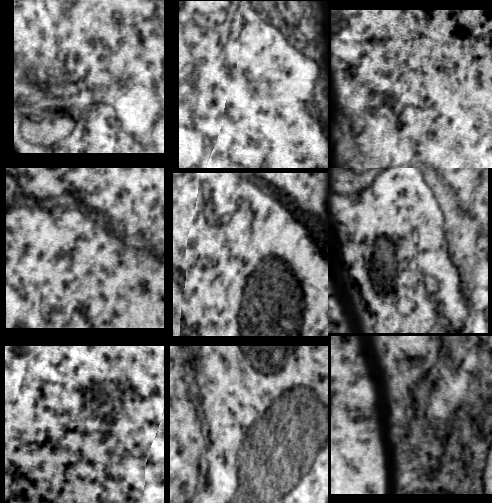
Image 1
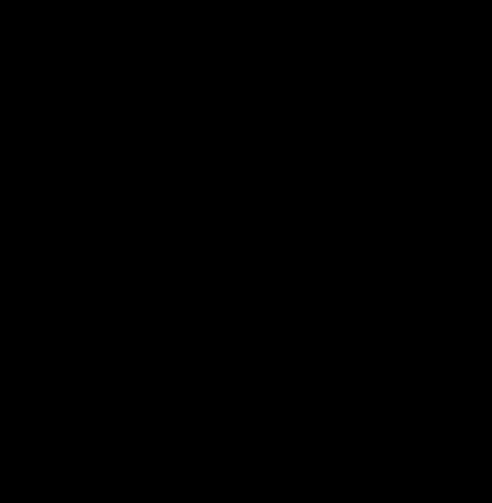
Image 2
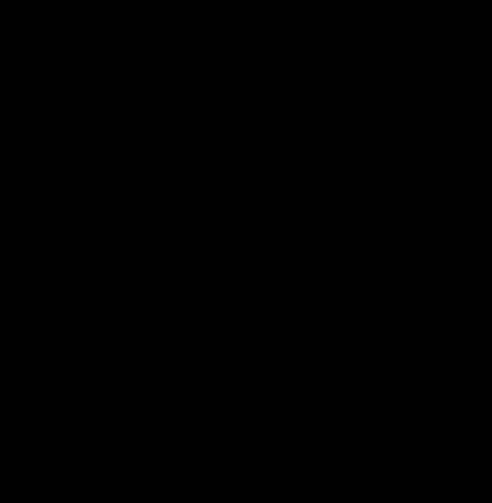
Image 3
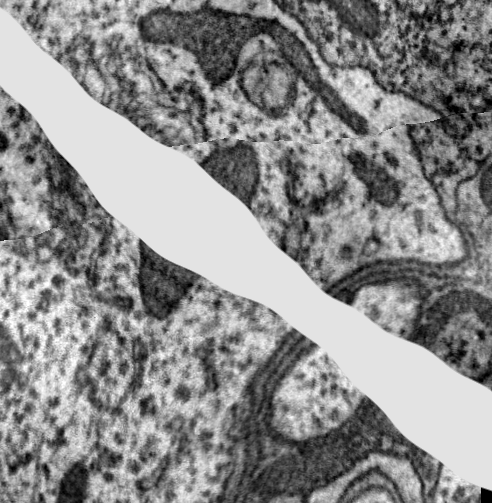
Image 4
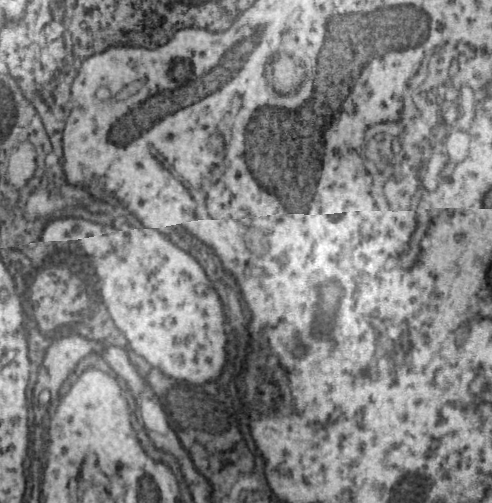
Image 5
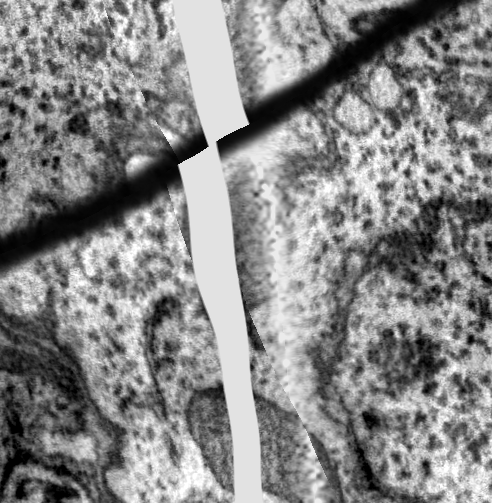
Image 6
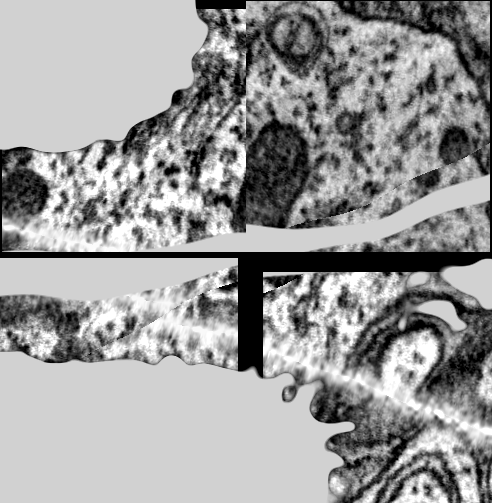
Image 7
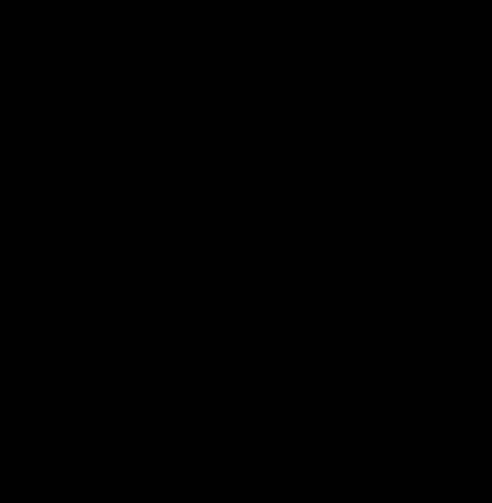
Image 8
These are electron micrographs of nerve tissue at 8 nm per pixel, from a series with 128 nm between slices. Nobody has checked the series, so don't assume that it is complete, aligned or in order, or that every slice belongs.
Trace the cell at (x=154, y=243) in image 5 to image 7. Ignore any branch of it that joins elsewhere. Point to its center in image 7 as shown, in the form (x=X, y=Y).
(x=408, y=357)

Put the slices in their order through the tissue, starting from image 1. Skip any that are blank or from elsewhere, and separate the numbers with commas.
1, 6, 7, 4, 5

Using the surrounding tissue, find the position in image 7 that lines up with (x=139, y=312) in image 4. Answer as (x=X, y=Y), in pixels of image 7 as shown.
(x=234, y=213)

